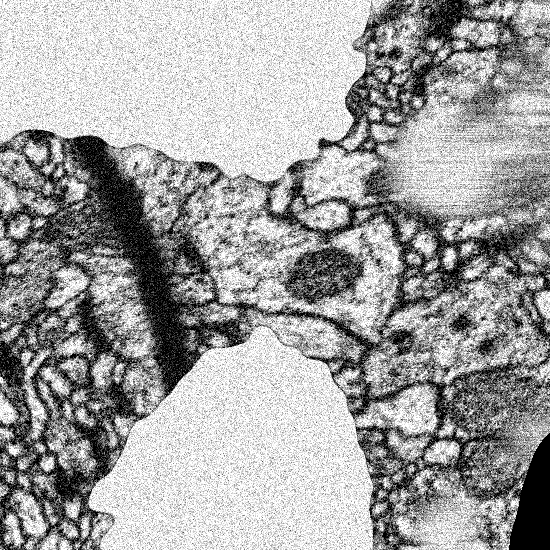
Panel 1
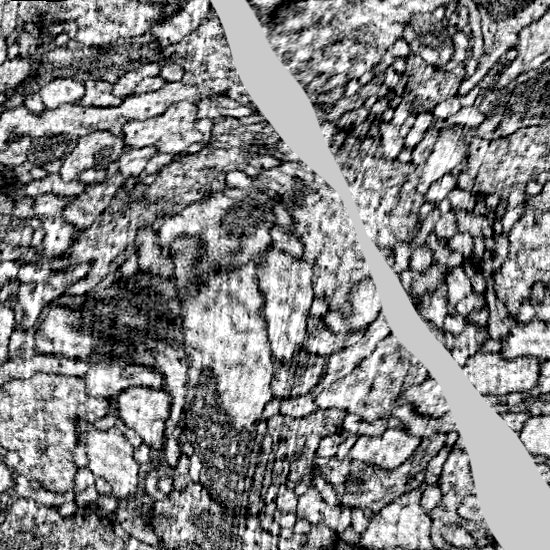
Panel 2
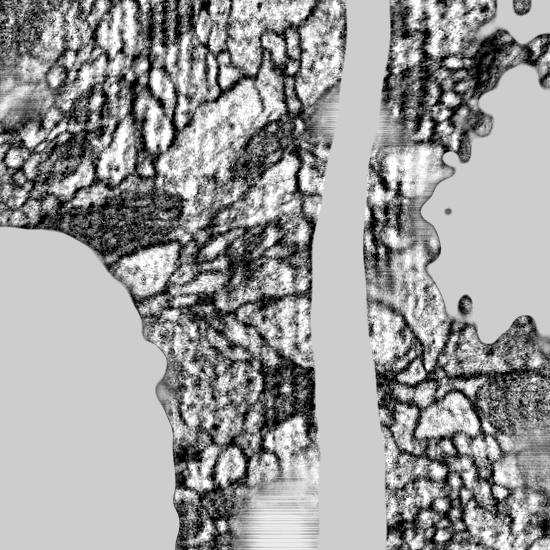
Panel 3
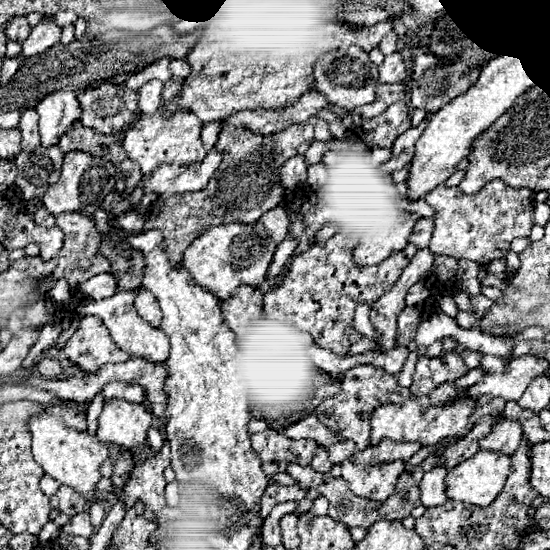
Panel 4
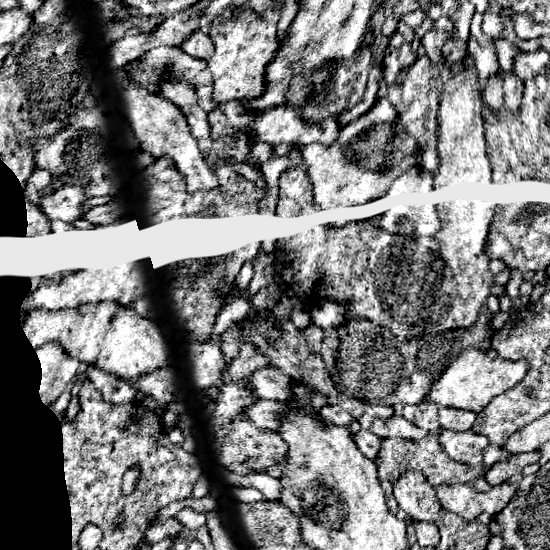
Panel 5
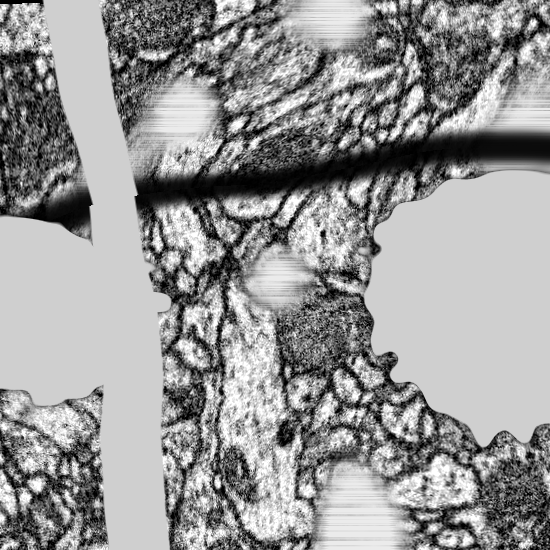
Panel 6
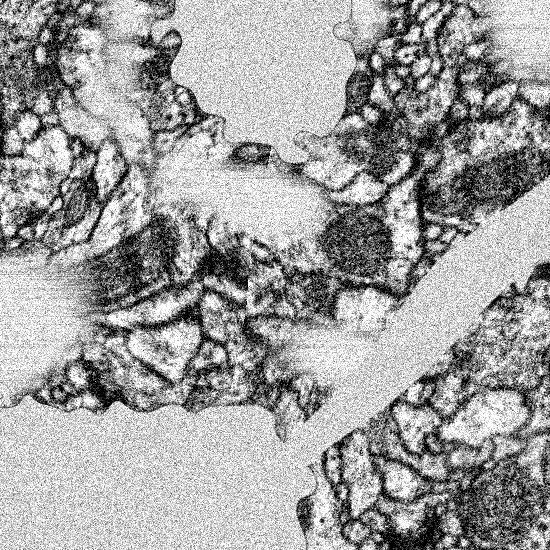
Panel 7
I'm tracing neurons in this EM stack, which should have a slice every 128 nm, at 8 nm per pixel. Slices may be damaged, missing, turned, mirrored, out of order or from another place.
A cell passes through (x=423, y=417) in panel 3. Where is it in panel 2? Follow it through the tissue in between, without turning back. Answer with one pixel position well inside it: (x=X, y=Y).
(x=546, y=435)

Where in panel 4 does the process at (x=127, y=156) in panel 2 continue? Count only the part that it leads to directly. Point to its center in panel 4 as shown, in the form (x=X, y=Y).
(x=170, y=178)

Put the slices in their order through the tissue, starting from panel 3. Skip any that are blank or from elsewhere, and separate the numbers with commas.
3, 1, 7, 5, 6, 4, 2

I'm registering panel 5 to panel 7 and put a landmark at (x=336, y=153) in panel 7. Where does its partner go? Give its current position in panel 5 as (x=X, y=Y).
(x=376, y=162)

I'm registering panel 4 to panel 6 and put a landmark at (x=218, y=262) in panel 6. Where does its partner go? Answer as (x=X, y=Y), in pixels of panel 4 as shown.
(x=203, y=318)

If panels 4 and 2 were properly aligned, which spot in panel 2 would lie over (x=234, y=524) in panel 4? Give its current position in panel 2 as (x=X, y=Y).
(x=247, y=503)

